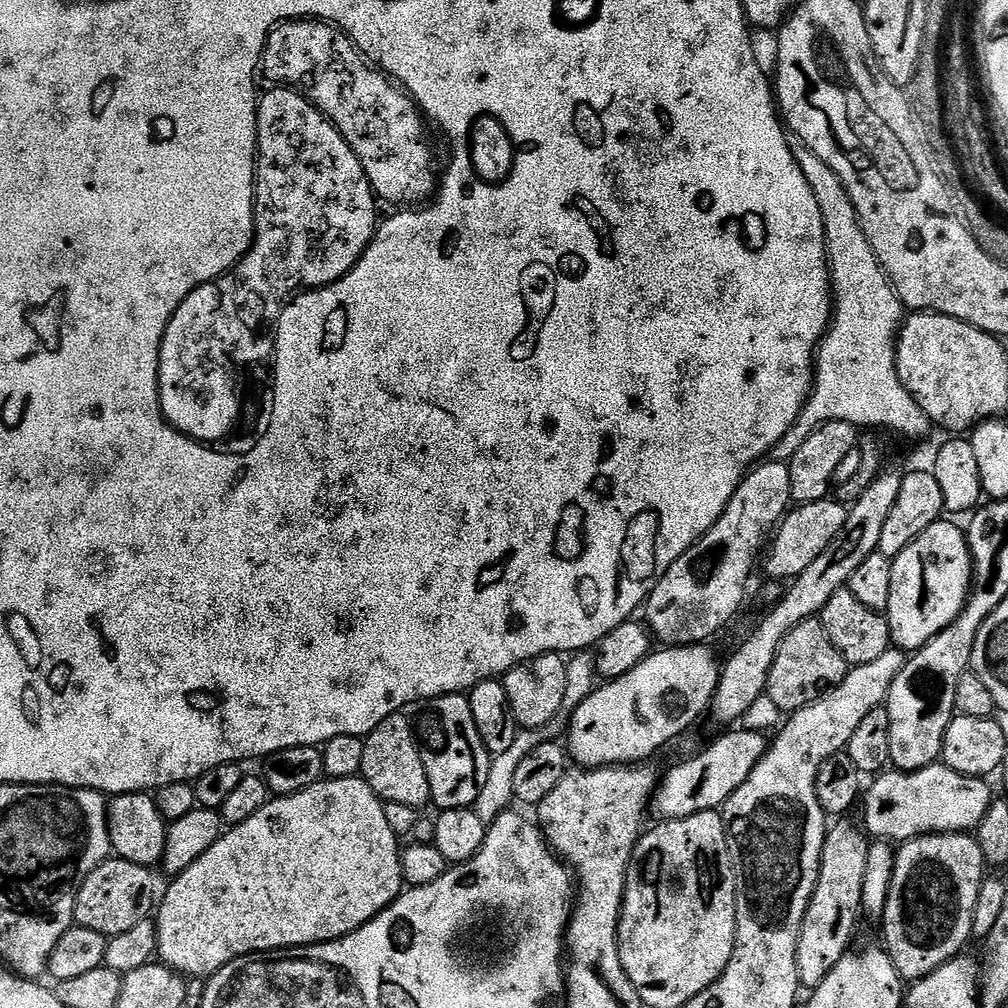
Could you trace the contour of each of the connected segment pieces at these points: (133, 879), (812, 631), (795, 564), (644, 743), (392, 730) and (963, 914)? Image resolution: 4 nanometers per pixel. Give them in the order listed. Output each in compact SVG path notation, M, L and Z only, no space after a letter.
M109 858L96 867L89 876L84 879L84 884L80 888L80 893L76 899L75 923L81 928L98 930L98 934L106 937L126 934L126 930L131 930L138 926L138 922L149 919L153 915L158 904L158 892L156 896L156 876L152 868L143 868L134 862L126 862L119 858Z
M813 618L788 632L779 646L774 666L767 679L765 693L781 713L791 714L819 700L825 692L840 685L848 676L850 665L839 645L828 636L829 631L819 619Z
M825 498L814 501L813 504L793 507L780 521L766 552L768 561L764 568L773 576L771 579L776 582L791 582L800 576L802 570L810 566L810 562L817 560L828 549L836 535L844 531L847 517L848 508L836 498Z
M703 643L655 649L629 674L594 688L585 702L579 704L575 714L569 717L566 744L571 759L585 768L635 765L653 759L658 750L682 735L704 712L709 711L722 671L721 661L710 647Z
M404 714L386 718L386 722L382 722L369 736L363 737L363 741L360 776L372 787L376 796L385 804L410 806L417 810L424 810L432 804L422 744L416 741L416 732Z
M940 832L936 836L920 836L916 840L905 840L899 845L898 851L895 853L896 861L894 862L893 880L890 882L889 898L886 902L886 908L882 917L884 924L884 940L886 949L893 960L897 972L904 982L915 982L926 978L930 973L938 970L948 960L961 955L965 951L964 948L968 944L968 940L973 939L972 927L974 926L974 914L978 906L978 890L982 890L982 882L986 878L986 861L982 854L982 846L975 835L965 834L963 832Z

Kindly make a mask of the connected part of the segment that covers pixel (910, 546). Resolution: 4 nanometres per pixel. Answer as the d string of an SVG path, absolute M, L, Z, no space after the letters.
M948 518L938 519L926 530L922 530L922 534L918 534L918 538L911 540L911 542L909 542L892 560L892 573L890 574L890 602L888 603L886 619L889 624L891 643L908 654L915 653L917 648L923 648L924 645L930 643L942 630L946 630L955 620L957 620L957 618L960 617L962 610L968 605L968 593L972 590L972 555L968 549L968 538L965 529L961 527L961 525L959 528L958 525L951 524L947 519Z

